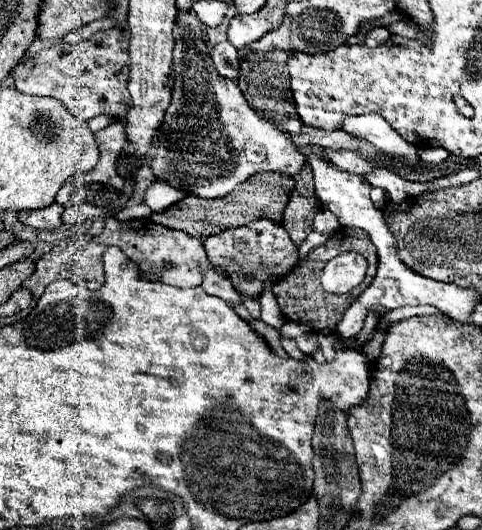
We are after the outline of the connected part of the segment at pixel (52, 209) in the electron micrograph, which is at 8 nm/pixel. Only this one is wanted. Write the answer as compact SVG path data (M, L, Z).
M53 203L43 209L19 211L17 217L21 223L35 227L35 229L55 229L61 225L61 213L63 213L63 207L59 203Z

